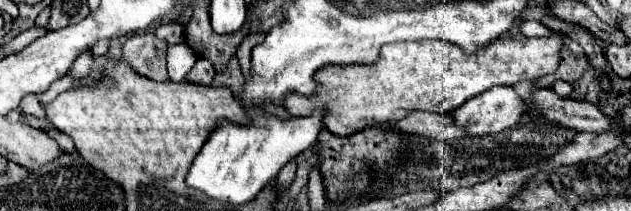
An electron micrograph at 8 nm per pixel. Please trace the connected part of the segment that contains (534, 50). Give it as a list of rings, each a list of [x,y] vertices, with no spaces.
[[[552,35],[542,39],[510,39],[500,37],[492,41],[484,51],[478,51],[476,55],[464,55],[464,51],[458,51],[456,45],[448,41],[402,41],[382,47],[380,61],[372,65],[324,65],[314,73],[314,81],[318,83],[314,95],[304,97],[298,93],[288,93],[282,101],[288,115],[292,117],[306,117],[312,115],[316,109],[326,111],[324,113],[324,127],[338,135],[348,137],[358,131],[364,131],[366,127],[388,123],[388,121],[400,121],[410,111],[434,111],[434,113],[452,113],[468,99],[484,93],[492,85],[516,85],[518,81],[536,81],[548,73],[554,73],[560,63],[560,49],[562,49],[564,35]]]

